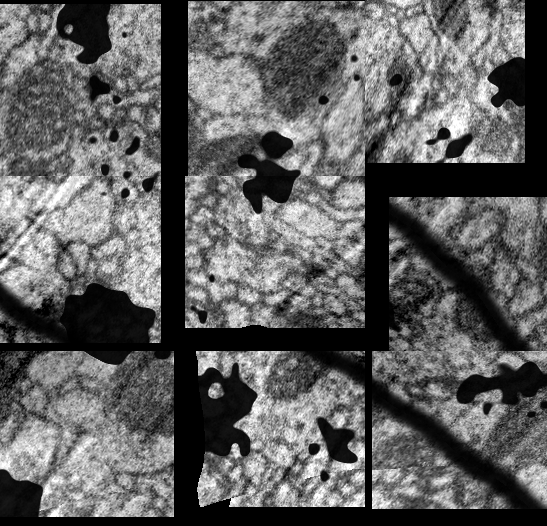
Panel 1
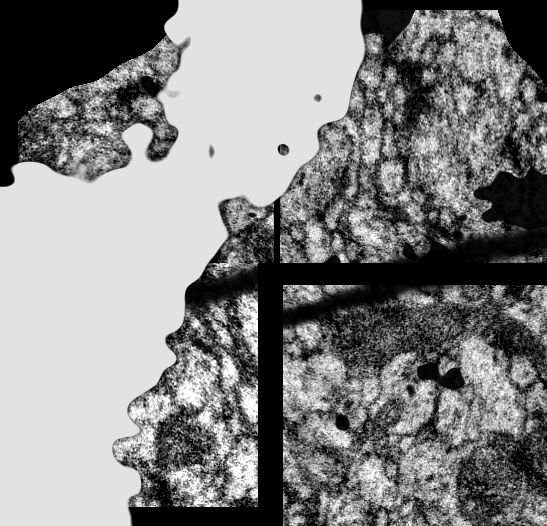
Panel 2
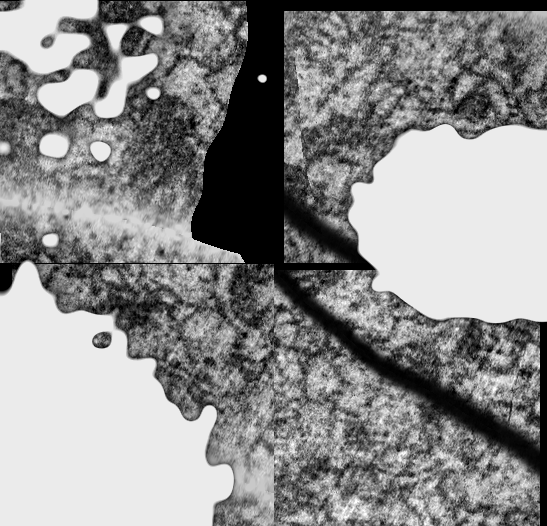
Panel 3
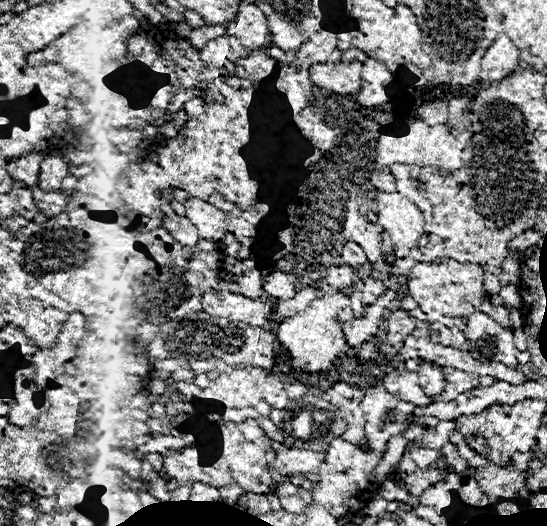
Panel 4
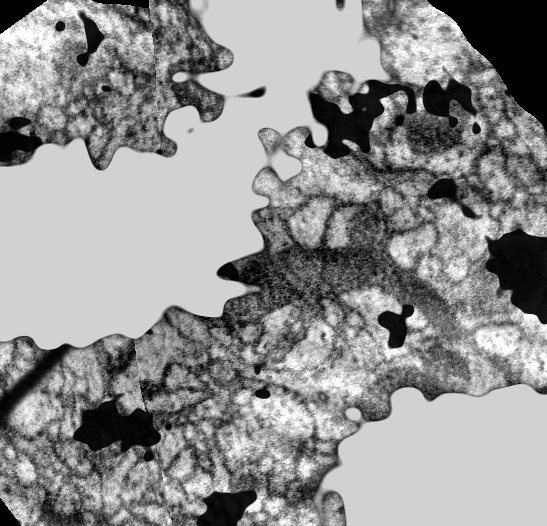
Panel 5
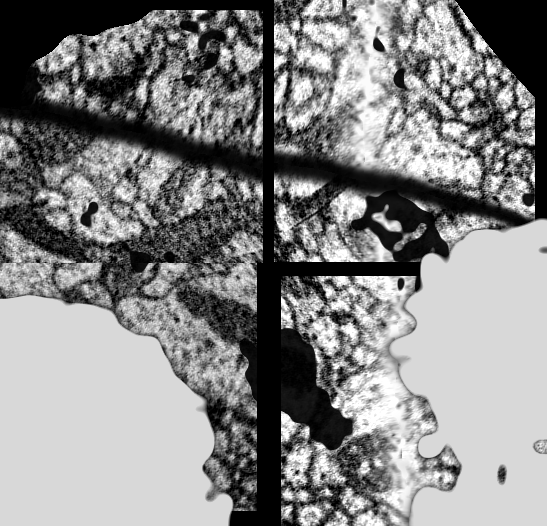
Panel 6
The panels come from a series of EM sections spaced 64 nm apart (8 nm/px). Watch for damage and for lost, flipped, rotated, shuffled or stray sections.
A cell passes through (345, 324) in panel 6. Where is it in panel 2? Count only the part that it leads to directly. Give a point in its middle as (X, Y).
(318, 250)

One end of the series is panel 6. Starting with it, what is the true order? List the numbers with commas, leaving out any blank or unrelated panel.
6, 5, 4, 3, 2, 1

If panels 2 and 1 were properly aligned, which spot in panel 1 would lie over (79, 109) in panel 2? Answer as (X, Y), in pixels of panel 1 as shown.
(29, 41)

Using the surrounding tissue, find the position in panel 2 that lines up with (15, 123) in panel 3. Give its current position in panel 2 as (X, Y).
(479, 306)

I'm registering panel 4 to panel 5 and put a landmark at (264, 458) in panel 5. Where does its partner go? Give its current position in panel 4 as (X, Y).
(478, 318)

